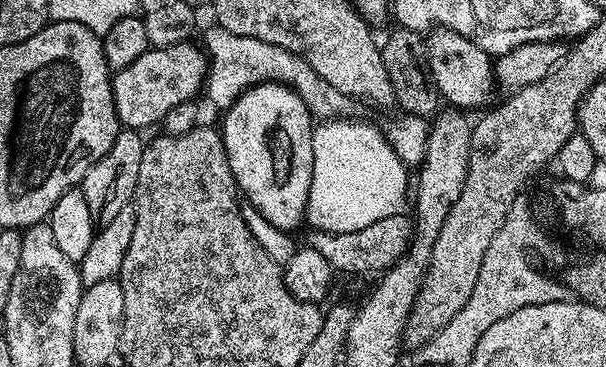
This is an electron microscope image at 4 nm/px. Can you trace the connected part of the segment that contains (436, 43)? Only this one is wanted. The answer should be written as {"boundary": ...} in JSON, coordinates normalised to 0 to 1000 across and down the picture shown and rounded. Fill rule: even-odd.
{"boundary":[[[719,71],[701,106],[701,158],[705,185],[711,193],[711,215],[726,262],[738,270],[746,294],[795,294],[804,267],[814,259],[814,161],[795,139],[784,114],[739,74]]]}

